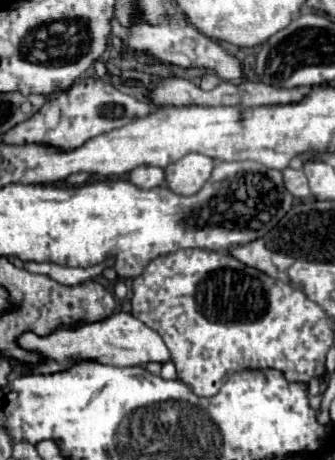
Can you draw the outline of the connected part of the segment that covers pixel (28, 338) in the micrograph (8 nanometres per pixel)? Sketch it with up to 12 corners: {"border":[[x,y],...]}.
{"border":[[129,313],[25,333],[19,345],[57,363],[171,361],[161,335]]}

